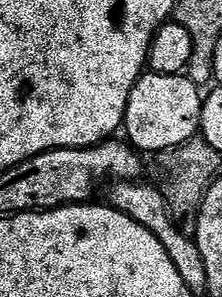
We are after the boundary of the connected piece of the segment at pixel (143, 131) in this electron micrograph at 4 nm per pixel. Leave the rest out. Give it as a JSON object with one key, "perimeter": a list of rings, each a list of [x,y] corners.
{"perimeter":[[[145,71],[134,90],[130,90],[130,102],[122,125],[123,131],[128,131],[127,143],[141,153],[159,154],[187,140],[195,140],[200,130],[203,105],[201,85],[195,84],[187,74],[171,76]]]}

